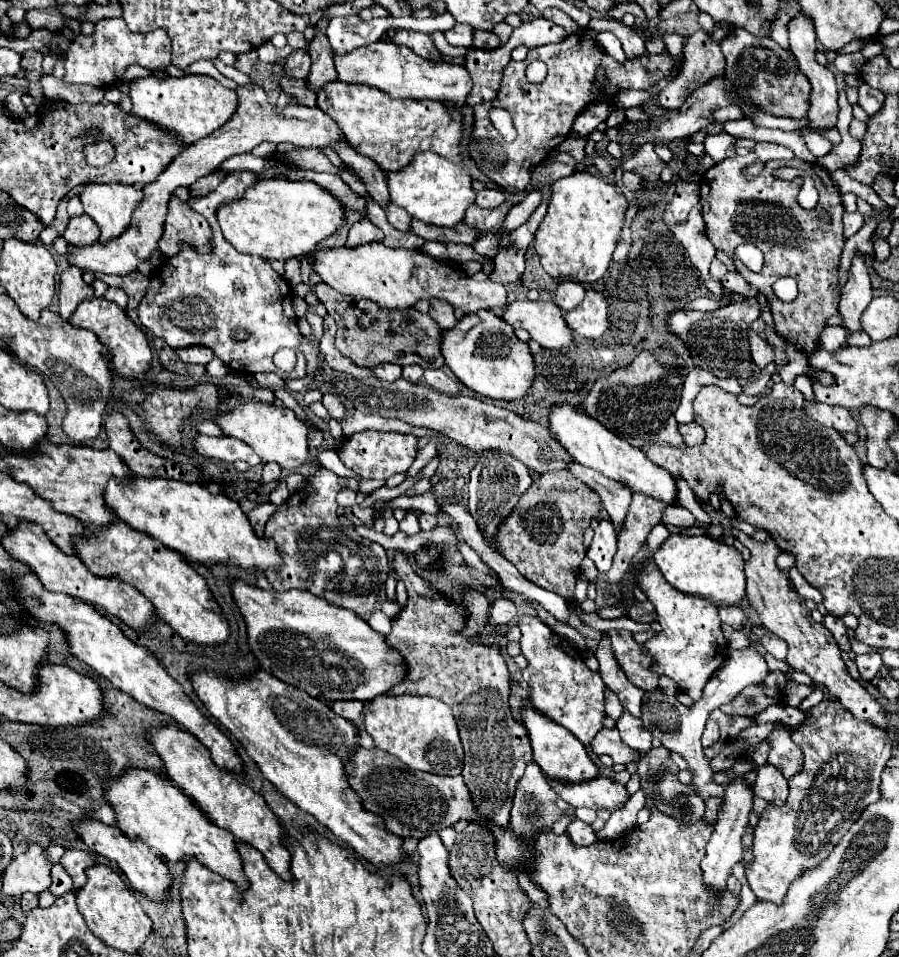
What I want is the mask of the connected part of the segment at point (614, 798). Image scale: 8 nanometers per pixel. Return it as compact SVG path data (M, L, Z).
M596 777L588 783L578 783L576 787L560 787L560 783L552 783L552 787L558 797L572 807L588 807L592 811L616 811L630 799L626 787L608 777Z

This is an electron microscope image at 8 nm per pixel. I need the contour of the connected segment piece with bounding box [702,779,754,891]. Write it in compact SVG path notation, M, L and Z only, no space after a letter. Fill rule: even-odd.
M736 779L728 785L728 807L724 807L724 811L718 813L716 819L716 827L714 833L706 845L706 857L702 859L702 873L704 873L704 883L712 889L712 891L722 891L726 887L726 877L732 873L732 865L736 861L742 859L744 851L740 845L740 837L744 835L746 823L748 823L748 815L752 811L752 789L742 781Z

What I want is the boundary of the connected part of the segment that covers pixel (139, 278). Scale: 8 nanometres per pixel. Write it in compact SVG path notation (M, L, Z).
M93 273L96 279L102 279L106 285L116 285L116 287L122 287L126 293L128 293L128 309L126 311L136 311L140 301L144 299L146 291L148 291L148 285L150 285L150 279L136 273L136 275L126 275L126 277L120 277L120 275L105 275L103 273Z

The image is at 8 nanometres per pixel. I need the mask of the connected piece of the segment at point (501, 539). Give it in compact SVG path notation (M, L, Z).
M550 471L540 475L538 481L520 497L514 511L500 523L494 539L498 543L498 551L534 585L562 595L566 601L574 601L572 591L580 573L580 563L586 557L586 549L582 545L582 535L590 527L594 517L602 515L600 495L592 491L586 483L576 479L570 471Z

